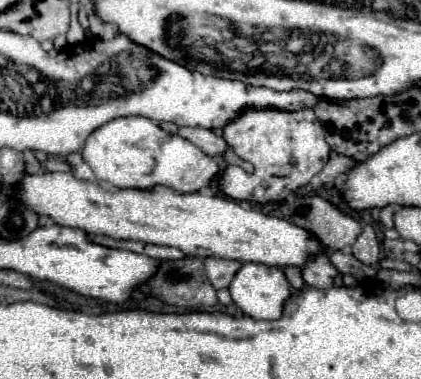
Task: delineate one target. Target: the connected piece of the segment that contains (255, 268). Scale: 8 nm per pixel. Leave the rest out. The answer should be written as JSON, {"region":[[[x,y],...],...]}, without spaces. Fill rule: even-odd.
{"region":[[[242,263],[242,267],[236,271],[232,283],[230,283],[230,295],[232,301],[254,319],[280,319],[282,317],[282,305],[290,295],[290,285],[282,273],[280,267],[266,267],[262,263]]]}

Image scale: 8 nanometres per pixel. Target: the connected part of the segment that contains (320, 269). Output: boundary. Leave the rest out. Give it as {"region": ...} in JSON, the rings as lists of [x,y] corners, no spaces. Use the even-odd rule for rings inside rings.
{"region":[[[320,251],[318,255],[310,255],[310,259],[302,265],[304,283],[310,287],[330,287],[336,273],[338,269],[330,263],[326,251]]]}

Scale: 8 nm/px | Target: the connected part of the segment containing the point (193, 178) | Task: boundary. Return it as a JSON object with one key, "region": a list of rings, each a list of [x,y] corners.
{"region":[[[136,115],[112,119],[108,123],[104,123],[102,127],[98,127],[96,131],[92,131],[82,147],[82,157],[92,167],[98,181],[110,181],[112,185],[116,185],[120,189],[128,189],[128,187],[150,189],[154,185],[166,185],[166,187],[172,187],[174,191],[196,191],[196,189],[208,185],[220,171],[216,161],[210,155],[202,153],[196,145],[192,145],[190,141],[186,141],[178,135],[164,133],[150,119],[136,117]]]}

